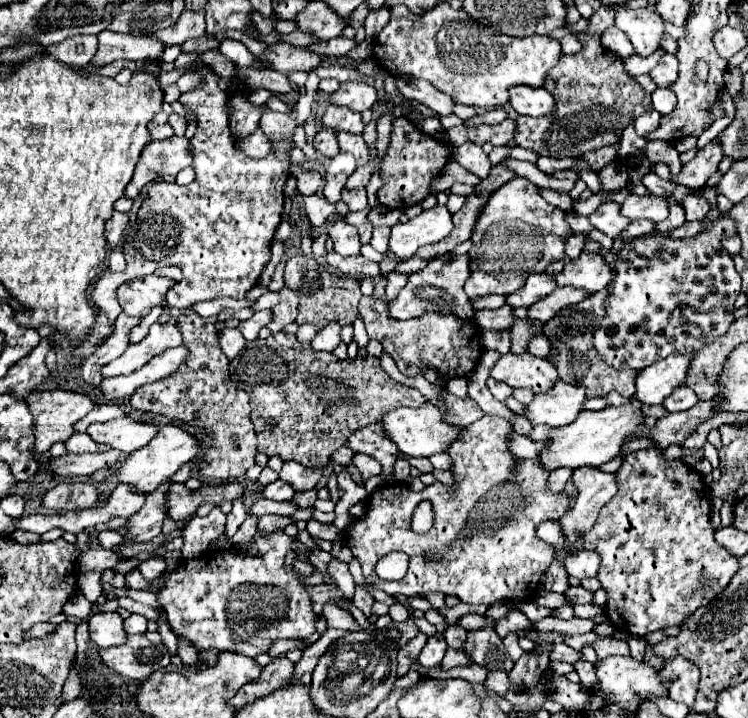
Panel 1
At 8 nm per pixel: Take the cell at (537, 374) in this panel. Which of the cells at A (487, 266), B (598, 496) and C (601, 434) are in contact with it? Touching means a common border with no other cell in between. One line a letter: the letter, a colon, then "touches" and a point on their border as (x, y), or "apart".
A: apart
B: apart
C: apart

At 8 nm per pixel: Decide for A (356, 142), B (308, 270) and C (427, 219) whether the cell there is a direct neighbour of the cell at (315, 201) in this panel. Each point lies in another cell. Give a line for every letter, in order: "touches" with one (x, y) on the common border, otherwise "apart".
A: apart
B: apart
C: apart

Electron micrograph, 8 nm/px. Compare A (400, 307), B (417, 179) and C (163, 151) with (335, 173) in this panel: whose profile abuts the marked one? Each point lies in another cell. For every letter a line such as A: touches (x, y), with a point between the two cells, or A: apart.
A: apart
B: apart
C: apart

